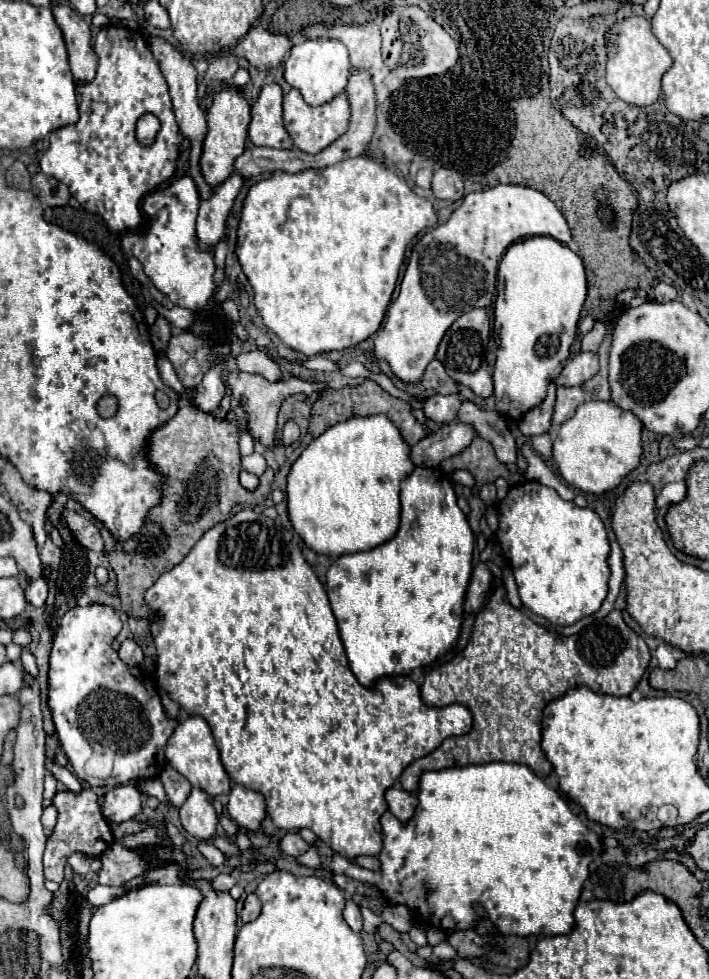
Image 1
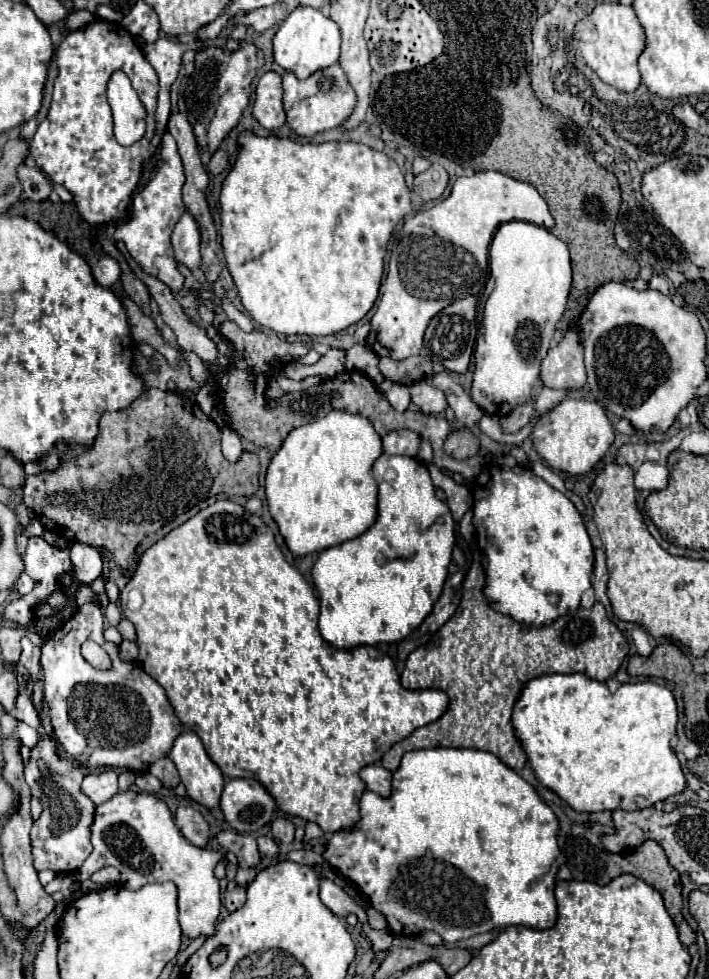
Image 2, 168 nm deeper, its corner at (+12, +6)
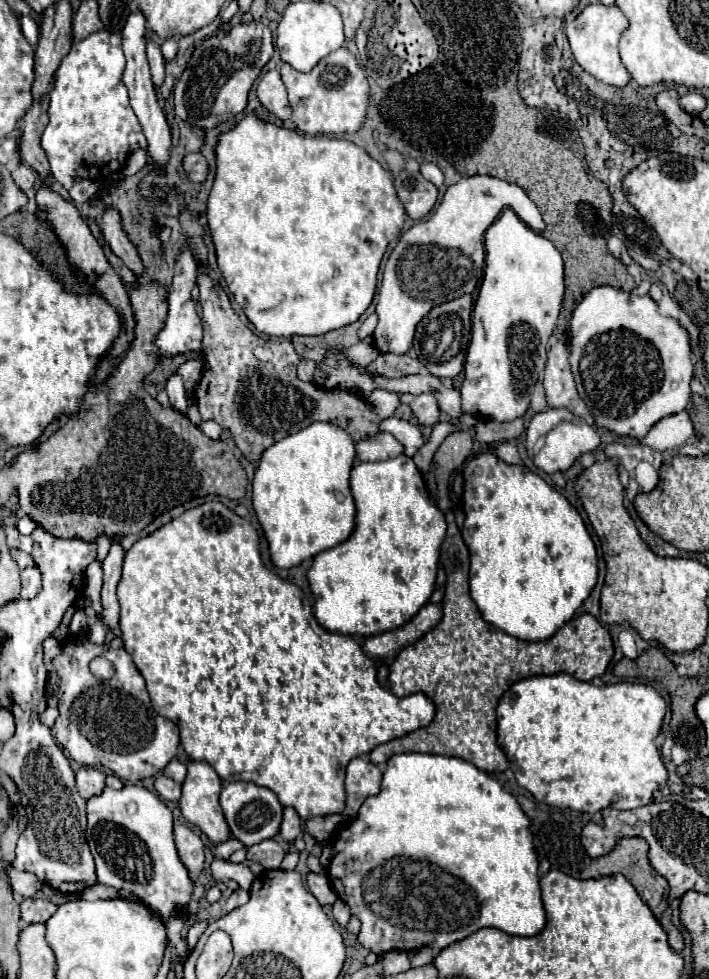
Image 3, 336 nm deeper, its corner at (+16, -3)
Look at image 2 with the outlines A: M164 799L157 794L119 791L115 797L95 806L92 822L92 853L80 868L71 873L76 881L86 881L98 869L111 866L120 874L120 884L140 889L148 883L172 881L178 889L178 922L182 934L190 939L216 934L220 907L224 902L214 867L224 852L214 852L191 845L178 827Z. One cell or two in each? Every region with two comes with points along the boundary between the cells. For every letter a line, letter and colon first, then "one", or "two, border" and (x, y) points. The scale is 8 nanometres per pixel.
A: one

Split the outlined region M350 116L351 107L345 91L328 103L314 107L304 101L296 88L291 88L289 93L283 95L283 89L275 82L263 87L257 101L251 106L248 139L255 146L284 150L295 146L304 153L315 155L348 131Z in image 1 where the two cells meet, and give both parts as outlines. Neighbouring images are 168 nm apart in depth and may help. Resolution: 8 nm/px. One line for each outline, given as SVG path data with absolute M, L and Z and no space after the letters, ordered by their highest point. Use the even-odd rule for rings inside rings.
M275 83L263 87L251 106L248 139L255 146L291 149L292 139L283 120L283 89Z
M291 88L289 93L283 96L284 128L290 134L293 146L310 155L320 153L322 149L334 143L338 137L344 135L349 129L350 116L351 107L345 91L318 107L308 105L296 88Z

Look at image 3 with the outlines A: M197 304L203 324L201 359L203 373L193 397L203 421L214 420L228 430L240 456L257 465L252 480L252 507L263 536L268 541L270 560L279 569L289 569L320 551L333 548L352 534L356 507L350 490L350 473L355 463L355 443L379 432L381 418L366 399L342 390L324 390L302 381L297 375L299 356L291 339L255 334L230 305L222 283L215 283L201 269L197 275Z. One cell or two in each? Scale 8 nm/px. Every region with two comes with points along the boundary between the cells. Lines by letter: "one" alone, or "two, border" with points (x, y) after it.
A: two, border (354, 443), (338, 425), (328, 421), (317, 420), (272, 443), (259, 456), (257, 463)

